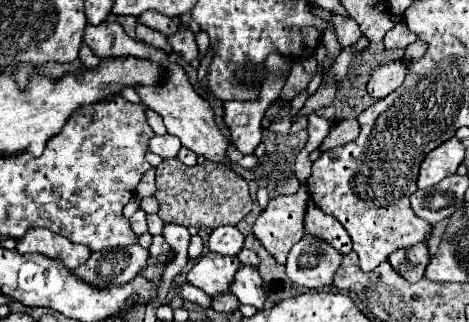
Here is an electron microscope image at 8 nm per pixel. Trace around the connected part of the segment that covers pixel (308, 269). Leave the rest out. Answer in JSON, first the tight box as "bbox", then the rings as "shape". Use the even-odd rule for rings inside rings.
{"bbox":[286,233,340,289],"shape":[[[306,233],[292,247],[286,261],[286,273],[300,287],[324,289],[326,285],[332,285],[332,277],[340,267],[340,261],[340,251]]]}

